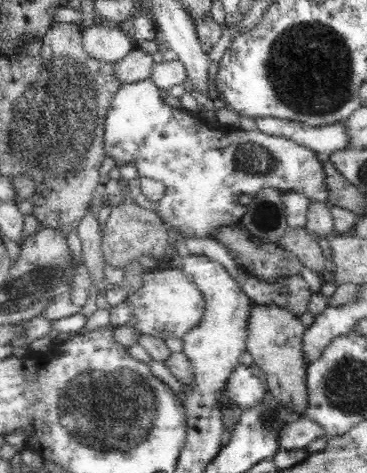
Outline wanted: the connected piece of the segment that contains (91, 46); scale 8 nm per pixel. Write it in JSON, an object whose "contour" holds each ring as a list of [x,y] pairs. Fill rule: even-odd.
{"contour":[[[94,25],[82,30],[83,50],[94,60],[113,64],[121,61],[132,50],[131,42],[120,27],[113,25]]]}

